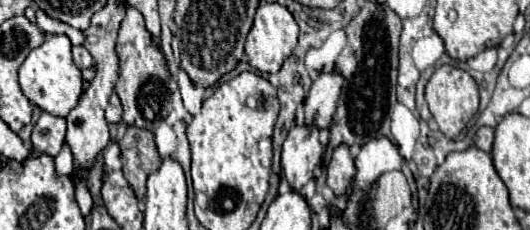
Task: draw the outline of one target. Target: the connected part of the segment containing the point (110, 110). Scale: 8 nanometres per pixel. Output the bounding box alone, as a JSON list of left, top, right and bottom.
[105,93,121,123]

